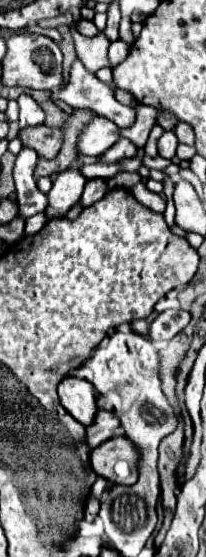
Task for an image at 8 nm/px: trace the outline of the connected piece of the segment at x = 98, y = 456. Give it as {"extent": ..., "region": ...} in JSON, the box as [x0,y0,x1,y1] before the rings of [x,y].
{"extent":[90,437,138,485],"region":[[[126,437],[108,439],[100,447],[92,449],[92,453],[90,453],[92,469],[96,471],[96,475],[104,477],[110,483],[116,483],[116,461],[118,463],[124,461],[130,467],[130,473],[126,473],[126,477],[118,473],[118,483],[120,485],[132,485],[138,477],[138,473],[136,473],[138,451]]]}

